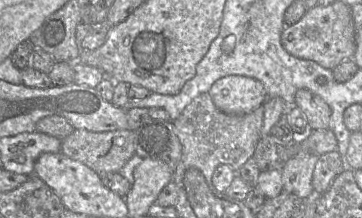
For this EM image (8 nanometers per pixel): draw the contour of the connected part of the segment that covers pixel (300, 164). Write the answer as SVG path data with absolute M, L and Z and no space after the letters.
M298 152L288 158L281 170L283 190L306 202L313 193L312 176L318 158L318 155L308 152Z

